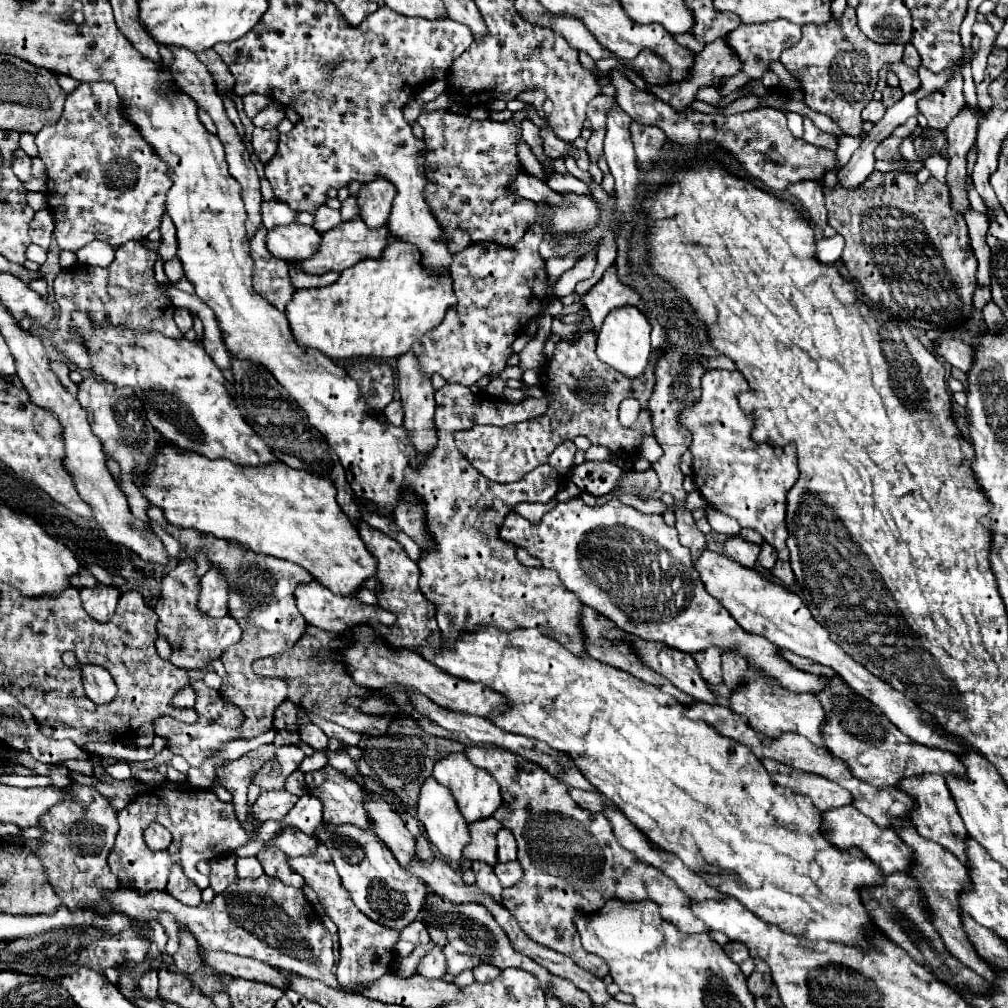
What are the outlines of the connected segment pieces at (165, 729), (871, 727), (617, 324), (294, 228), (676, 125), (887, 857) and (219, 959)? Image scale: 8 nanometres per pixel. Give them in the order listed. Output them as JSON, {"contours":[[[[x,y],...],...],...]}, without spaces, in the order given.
{"contours":[[[[207,685],[203,687],[205,693],[197,693],[197,707],[195,711],[199,713],[197,723],[187,725],[183,721],[177,721],[173,717],[159,717],[153,727],[155,727],[155,735],[167,737],[169,739],[169,749],[181,757],[185,757],[189,761],[189,765],[199,767],[203,763],[203,759],[213,757],[215,751],[219,749],[219,743],[225,743],[229,739],[233,739],[239,731],[239,725],[243,721],[241,711],[235,705],[229,705],[225,701],[221,701],[221,707],[217,705],[217,691],[211,691]]],[[[829,677],[827,689],[823,693],[817,693],[815,697],[827,711],[827,723],[823,729],[825,747],[831,755],[843,759],[853,775],[857,775],[857,779],[865,779],[875,787],[897,787],[903,779],[925,773],[935,773],[941,777],[965,777],[965,767],[957,755],[953,755],[951,751],[913,743],[907,735],[893,727],[893,723],[889,723],[879,707],[873,707],[863,697],[859,699],[857,695],[849,695],[853,695],[853,689],[845,681],[841,681],[841,677]]],[[[623,305],[623,307],[615,307],[613,311],[609,311],[609,315],[605,317],[599,335],[597,335],[597,357],[611,365],[613,369],[617,369],[619,373],[623,373],[625,377],[639,377],[651,357],[651,343],[649,343],[649,333],[651,333],[651,325],[647,321],[647,317],[631,305]]],[[[289,223],[271,229],[265,243],[269,253],[277,259],[309,259],[319,249],[321,235],[309,225]]],[[[613,71],[611,85],[617,89],[615,99],[623,107],[625,113],[637,123],[643,125],[655,125],[671,141],[683,143],[683,145],[695,145],[699,141],[717,141],[721,147],[729,149],[737,161],[745,167],[747,175],[761,181],[765,187],[773,191],[783,191],[791,183],[811,179],[819,181],[829,169],[835,167],[837,157],[827,149],[817,149],[803,139],[793,139],[791,131],[787,129],[785,113],[779,113],[771,107],[759,107],[747,113],[737,115],[721,115],[721,113],[699,113],[693,109],[685,111],[673,111],[665,101],[657,99],[655,95],[637,89],[625,75],[619,71]]],[[[853,805],[825,811],[823,819],[825,819],[823,823],[827,827],[827,839],[833,845],[837,845],[841,849],[861,847],[861,851],[865,855],[869,855],[869,859],[873,859],[873,863],[877,863],[885,875],[891,875],[897,871],[909,873],[909,863],[913,863],[913,851],[909,851],[909,847],[905,847],[905,843],[901,843],[901,839],[897,837],[895,831],[885,829],[885,833],[883,833],[881,827],[877,827],[871,819],[865,819],[865,815],[861,815]]],[[[203,949],[203,959],[219,973],[227,973],[231,977],[243,977],[243,979],[257,981],[257,983],[269,983],[281,991],[287,991],[291,983],[289,975],[257,959],[245,959],[245,957],[237,957],[231,953],[205,951],[205,949]]]]}

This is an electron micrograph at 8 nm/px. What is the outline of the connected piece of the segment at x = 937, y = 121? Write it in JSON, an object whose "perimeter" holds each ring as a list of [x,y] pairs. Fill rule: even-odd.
{"perimeter":[[[961,71],[941,87],[941,91],[933,91],[933,95],[927,95],[919,99],[917,109],[919,113],[925,115],[927,125],[931,129],[943,131],[949,121],[965,107],[965,97],[963,97],[963,77]]]}

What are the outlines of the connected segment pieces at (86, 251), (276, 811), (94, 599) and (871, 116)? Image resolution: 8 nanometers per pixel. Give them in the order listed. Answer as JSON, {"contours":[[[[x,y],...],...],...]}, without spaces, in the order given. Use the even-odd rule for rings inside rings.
{"contours":[[[[93,241],[89,245],[85,245],[81,251],[77,251],[77,259],[79,263],[85,265],[99,265],[99,267],[107,267],[113,261],[115,251],[101,241]]],[[[281,789],[281,791],[261,791],[259,799],[253,805],[253,815],[259,821],[267,821],[267,819],[275,819],[275,821],[283,821],[283,817],[287,815],[287,811],[293,807],[293,803],[297,803],[297,795]]],[[[97,585],[97,587],[83,587],[81,589],[81,603],[89,617],[99,623],[107,623],[117,607],[121,591],[111,585]]],[[[871,101],[871,103],[867,103],[867,107],[863,109],[863,121],[871,121],[871,123],[875,123],[875,121],[879,121],[883,115],[885,115],[885,105],[881,103],[881,101]]]]}

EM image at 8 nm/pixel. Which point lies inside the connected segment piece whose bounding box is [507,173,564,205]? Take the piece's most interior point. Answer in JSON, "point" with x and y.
{"point":[526,186]}

